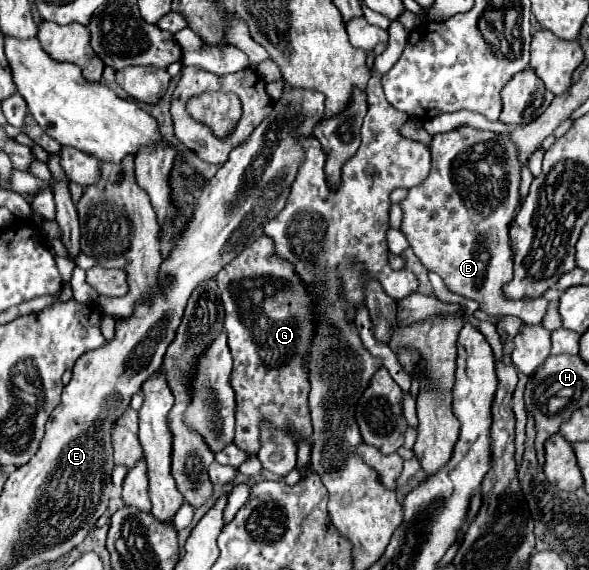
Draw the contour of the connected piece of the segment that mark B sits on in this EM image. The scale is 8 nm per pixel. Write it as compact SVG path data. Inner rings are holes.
M463 125L449 133L433 135L429 143L431 151L431 173L429 177L409 189L407 199L401 201L403 207L403 225L401 231L407 235L413 253L421 259L421 263L437 273L445 285L469 299L479 303L481 311L489 315L501 313L529 313L529 323L541 323L547 313L549 301L509 301L503 295L503 285L513 277L513 253L509 247L509 225L513 221L515 209L519 205L519 185L521 185L521 169L519 153L511 139L501 137L493 131L473 129Z

